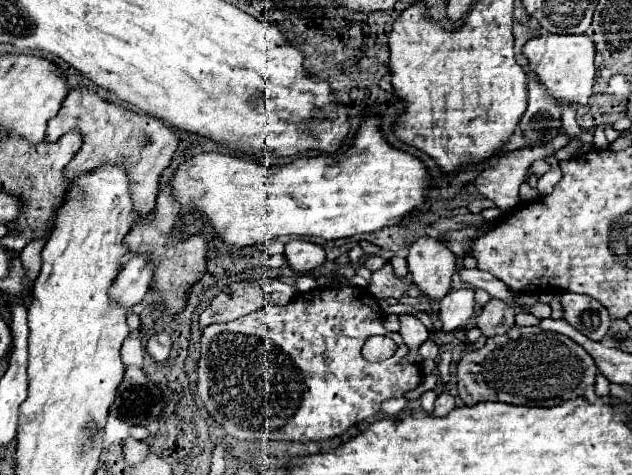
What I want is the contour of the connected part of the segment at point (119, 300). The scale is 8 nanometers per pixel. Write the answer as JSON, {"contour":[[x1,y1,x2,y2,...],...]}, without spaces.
{"contour":[[133,255,115,277,111,285,111,301,119,307,135,307,143,301,145,293,151,289,151,275,153,265,143,255]]}

